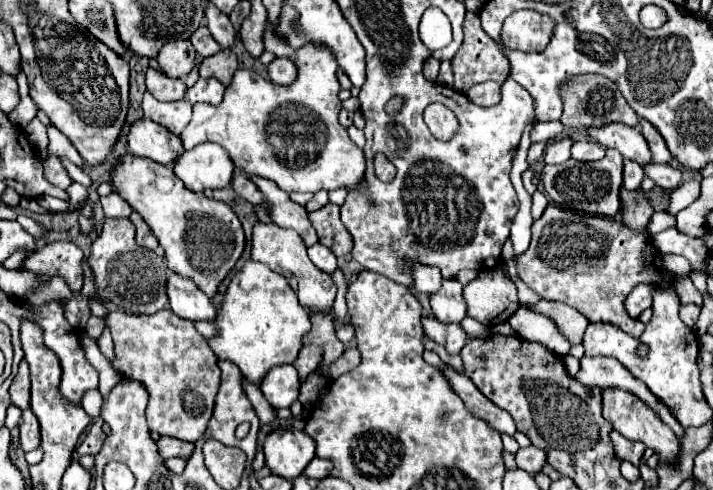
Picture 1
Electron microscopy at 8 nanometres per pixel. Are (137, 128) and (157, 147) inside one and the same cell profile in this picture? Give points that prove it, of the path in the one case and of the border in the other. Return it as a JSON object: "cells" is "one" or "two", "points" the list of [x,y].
{"cells":"one","points":[[154,147]]}

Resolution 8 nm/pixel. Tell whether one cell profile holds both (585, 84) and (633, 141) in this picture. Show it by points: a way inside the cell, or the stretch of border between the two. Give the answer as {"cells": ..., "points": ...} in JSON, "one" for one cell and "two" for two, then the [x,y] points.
{"cells":"two","points":[[583,132],[591,128],[602,128],[604,125],[609,125],[610,123],[623,123],[628,127],[637,128]]}

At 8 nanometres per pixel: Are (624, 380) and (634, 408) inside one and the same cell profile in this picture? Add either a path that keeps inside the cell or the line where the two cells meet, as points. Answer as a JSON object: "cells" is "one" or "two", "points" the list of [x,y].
{"cells":"two","points":[[601,390],[620,388],[634,393],[645,404],[648,404],[649,408],[652,408],[653,412],[657,413],[657,416],[661,417]]}

